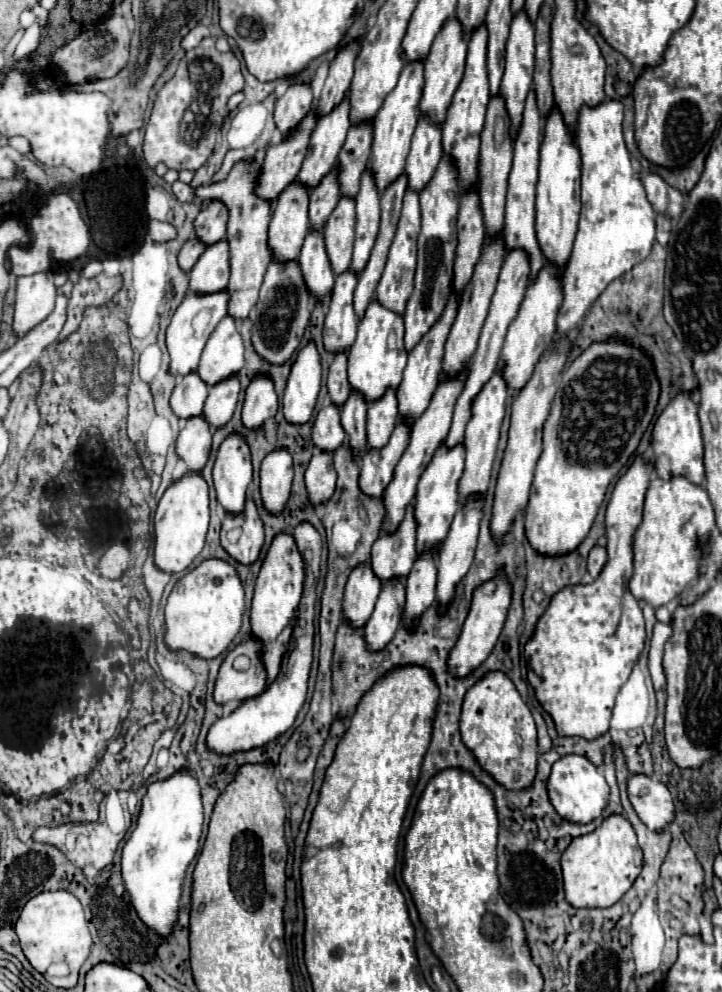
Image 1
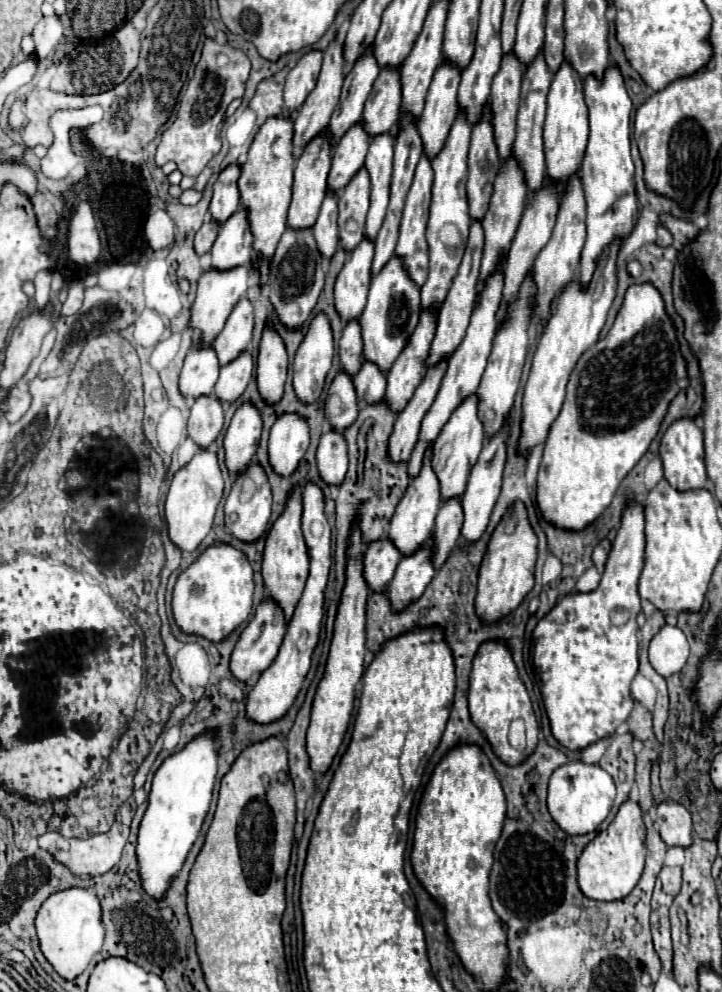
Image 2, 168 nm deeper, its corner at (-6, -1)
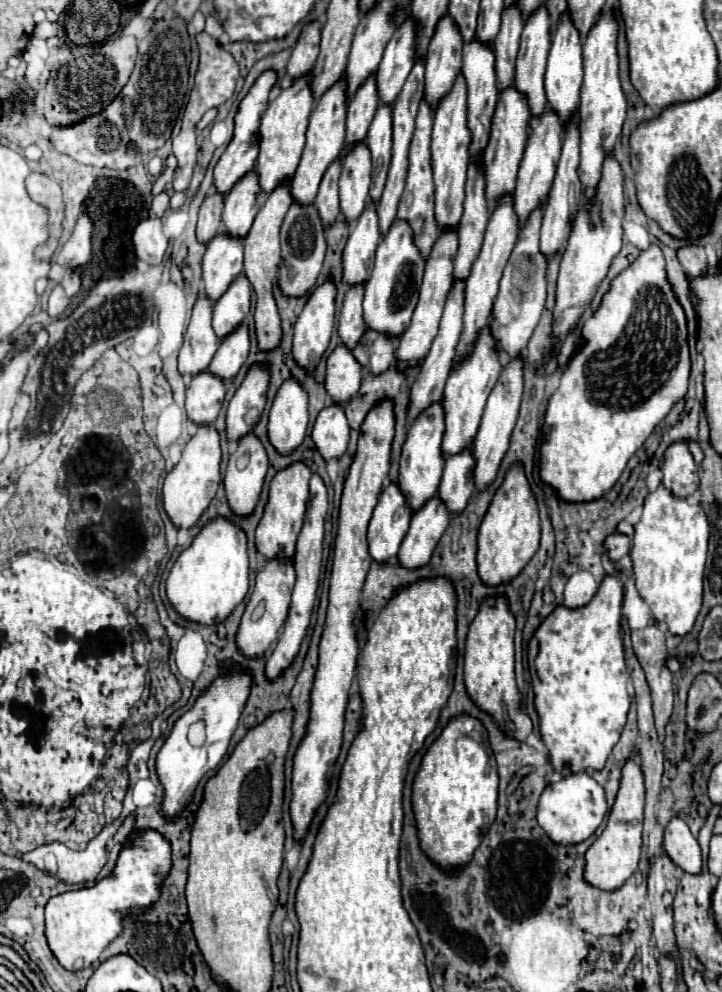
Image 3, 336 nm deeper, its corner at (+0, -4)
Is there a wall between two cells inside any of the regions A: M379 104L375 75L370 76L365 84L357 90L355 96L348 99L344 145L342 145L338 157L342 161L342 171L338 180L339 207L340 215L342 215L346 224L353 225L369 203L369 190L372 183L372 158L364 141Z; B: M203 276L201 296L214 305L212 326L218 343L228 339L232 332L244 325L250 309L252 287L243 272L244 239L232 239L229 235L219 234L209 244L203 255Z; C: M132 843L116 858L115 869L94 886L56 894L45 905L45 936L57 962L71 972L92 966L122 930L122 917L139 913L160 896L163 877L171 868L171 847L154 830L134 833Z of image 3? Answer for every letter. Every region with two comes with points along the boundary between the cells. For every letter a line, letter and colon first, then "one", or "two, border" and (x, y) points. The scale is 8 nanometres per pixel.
A: two, border (363, 143), (357, 143), (341, 160)
B: two, border (241, 272), (227, 289), (213, 304)
C: one

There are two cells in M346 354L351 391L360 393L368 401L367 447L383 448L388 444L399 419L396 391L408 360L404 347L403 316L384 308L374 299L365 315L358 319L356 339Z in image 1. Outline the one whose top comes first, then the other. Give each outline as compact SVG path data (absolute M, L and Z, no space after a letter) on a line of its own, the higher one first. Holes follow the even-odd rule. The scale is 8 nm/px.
M374 299L365 315L358 319L356 339L346 354L351 391L364 396L368 404L381 399L387 390L397 391L408 360L408 352L404 347L403 316L384 308Z
M387 390L381 399L368 404L366 439L368 448L383 448L388 444L399 419L395 390Z

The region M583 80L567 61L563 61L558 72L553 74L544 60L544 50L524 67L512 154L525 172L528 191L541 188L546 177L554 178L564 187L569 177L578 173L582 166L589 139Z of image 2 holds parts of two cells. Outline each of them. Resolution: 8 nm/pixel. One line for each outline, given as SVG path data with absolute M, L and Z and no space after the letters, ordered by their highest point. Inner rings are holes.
M544 50L537 53L535 59L524 67L523 80L520 89L519 110L516 117L516 137L512 154L525 172L525 182L528 191L536 191L543 186L546 176L546 161L544 155L544 125L546 118L546 103L551 80L554 74L548 69L544 60Z
M563 61L551 80L547 96L543 135L546 176L554 178L561 187L565 186L573 173L578 173L589 139L588 107L584 99L583 80L571 63Z

